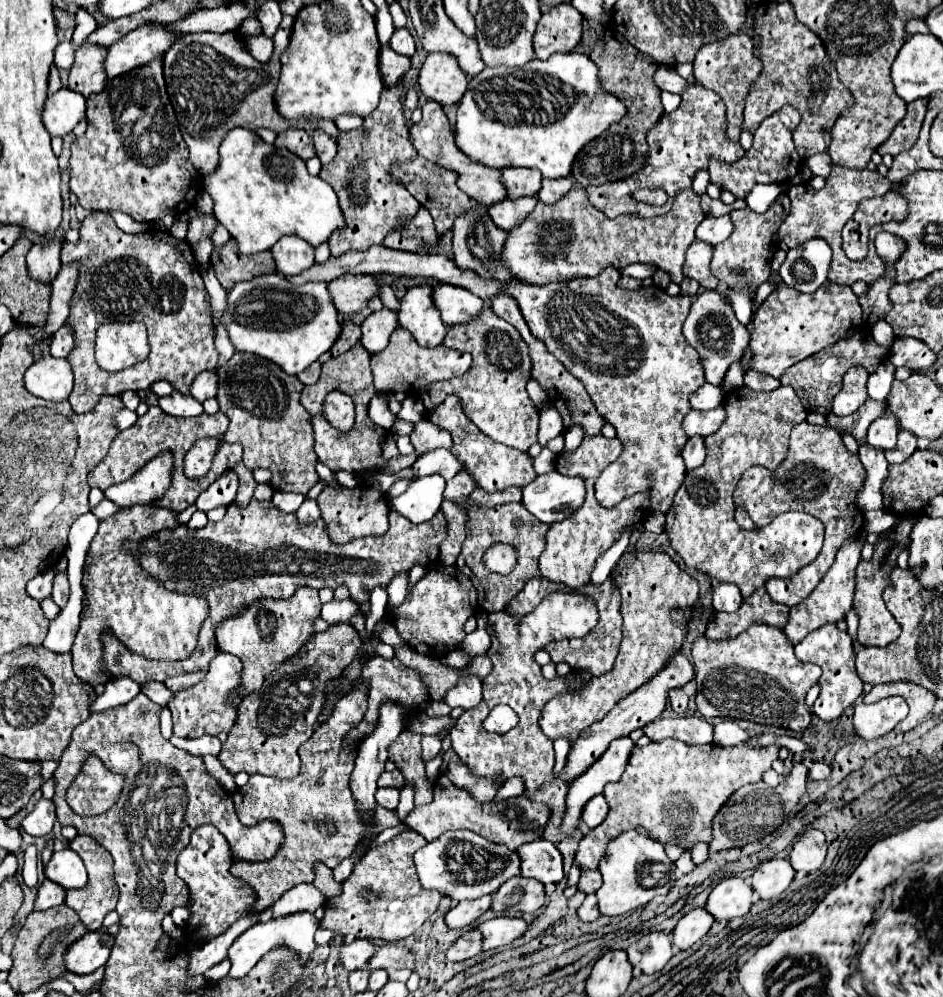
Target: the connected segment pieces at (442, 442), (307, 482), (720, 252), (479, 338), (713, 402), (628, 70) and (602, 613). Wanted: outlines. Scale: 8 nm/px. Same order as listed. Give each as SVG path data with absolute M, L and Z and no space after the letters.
M423 418L415 424L415 430L411 432L411 442L417 450L417 454L435 450L435 448L451 448L451 434L447 430L431 424L431 420Z
M235 352L221 368L219 368L219 392L217 392L217 402L221 406L221 412L229 416L229 428L223 436L225 442L237 442L243 446L243 452L245 452L245 466L249 470L255 470L255 468L269 468L271 470L271 488L273 490L283 490L283 492L299 492L303 496L307 496L307 492L319 482L319 474L315 470L317 466L317 456L315 456L315 450L313 450L313 424L311 424L311 414L301 406L299 402L299 396L301 396L301 390L303 390L303 384L297 380L297 376L291 376L287 372L283 372L277 364L271 364L269 360L259 360L259 356L243 356L239 352Z
M785 192L779 194L779 198L773 202L773 206L765 214L757 214L749 208L733 210L729 214L733 220L733 234L723 244L719 244L719 248L715 248L713 252L713 260L711 260L713 276L733 290L747 288L751 292L751 298L755 300L757 288L763 282L771 282L771 276L773 276L771 258L779 246L777 232L781 222L787 218L787 212L789 212L789 196Z
M481 310L475 320L449 326L441 344L459 352L469 352L473 356L473 364L459 378L433 382L423 388L421 400L425 412L431 414L447 394L457 394L461 398L465 414L481 428L481 432L485 432L495 442L527 452L529 446L537 442L539 412L537 408L531 408L529 396L525 392L527 378L531 378L531 356L529 346L521 338L521 334L511 324L495 316L493 310Z
M703 384L695 396L691 396L691 406L695 410L713 410L723 404L723 388L713 386L713 384Z
M611 28L605 30L605 44L597 42L589 58L599 66L599 76L603 82L603 88L611 94L617 94L629 108L627 116L621 120L621 124L613 124L603 136L591 140L583 152L575 158L575 168L573 176L581 186L599 186L607 182L617 182L623 180L625 176L637 174L649 154L649 144L645 140L647 130L657 124L657 120L665 114L659 98L659 88L653 82L653 74L657 70L657 62L639 52L635 46L627 42L627 38Z
M607 578L601 586L587 584L587 596L591 596L599 610L599 622L597 626L583 638L583 640L561 640L555 644L549 644L545 650L551 654L551 660L567 662L573 670L587 670L593 676L601 676L613 668L613 662L619 654L619 642L621 642L621 614L619 614L619 592L613 586L611 578Z

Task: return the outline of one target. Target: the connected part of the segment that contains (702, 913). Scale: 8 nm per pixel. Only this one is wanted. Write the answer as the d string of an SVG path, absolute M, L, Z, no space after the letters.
M693 908L689 910L675 926L673 930L673 948L675 952L687 950L699 940L705 938L709 928L713 926L715 918L705 908Z

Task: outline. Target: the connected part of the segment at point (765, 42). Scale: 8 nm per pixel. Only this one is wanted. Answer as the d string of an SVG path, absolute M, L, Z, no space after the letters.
M763 2L755 14L755 30L761 40L759 60L763 62L763 72L745 98L741 130L755 132L763 118L789 104L803 116L803 160L817 152L825 152L831 140L831 126L843 110L855 106L855 98L839 84L823 40L797 20L789 2Z

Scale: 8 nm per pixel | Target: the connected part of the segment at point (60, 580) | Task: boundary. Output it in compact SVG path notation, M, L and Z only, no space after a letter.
M57 576L53 582L53 600L59 608L63 608L63 604L67 604L67 596L69 596L69 582L67 576Z

